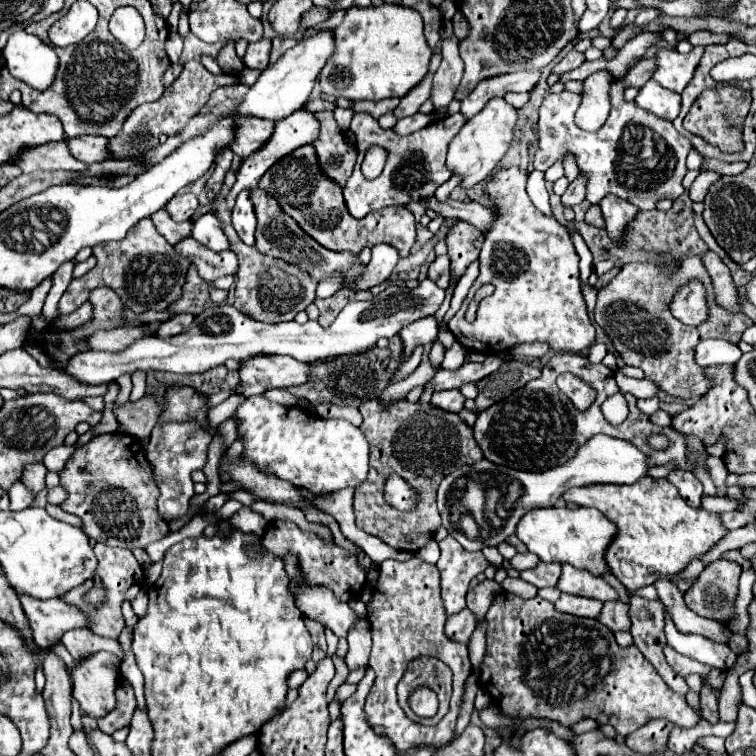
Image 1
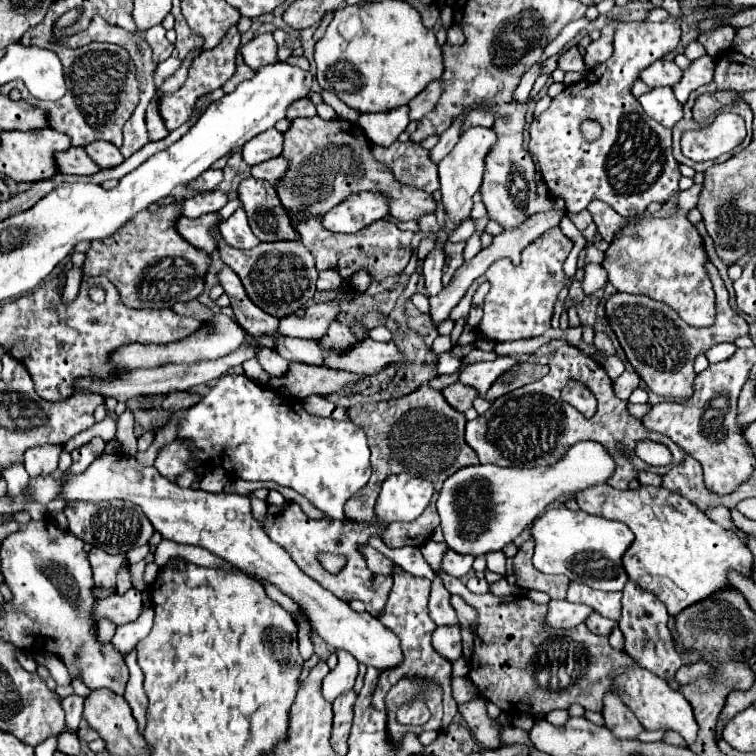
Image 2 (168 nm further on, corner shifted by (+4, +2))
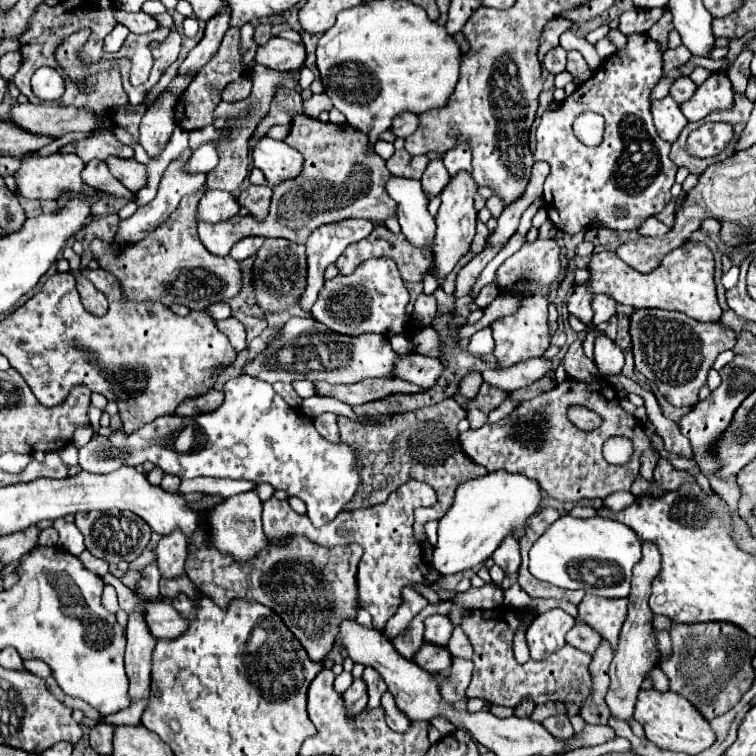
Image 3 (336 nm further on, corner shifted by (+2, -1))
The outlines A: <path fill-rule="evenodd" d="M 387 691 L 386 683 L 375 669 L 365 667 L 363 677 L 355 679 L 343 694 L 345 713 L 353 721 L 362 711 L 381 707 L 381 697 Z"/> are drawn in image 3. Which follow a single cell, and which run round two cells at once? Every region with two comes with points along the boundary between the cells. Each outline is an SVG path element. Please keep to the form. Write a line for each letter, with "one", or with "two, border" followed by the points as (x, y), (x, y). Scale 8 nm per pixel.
A: two, border (362, 678), (366, 686), (367, 709)

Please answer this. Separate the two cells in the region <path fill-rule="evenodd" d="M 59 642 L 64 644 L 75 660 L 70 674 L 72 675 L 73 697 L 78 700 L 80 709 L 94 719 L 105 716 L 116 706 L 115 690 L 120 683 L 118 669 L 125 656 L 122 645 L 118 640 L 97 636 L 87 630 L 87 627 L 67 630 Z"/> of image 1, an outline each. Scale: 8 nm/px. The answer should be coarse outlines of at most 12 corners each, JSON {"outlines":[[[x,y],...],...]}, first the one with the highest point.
{"outlines":[[[87,627],[67,630],[59,642],[75,661],[99,651],[120,660],[118,640],[101,638]],[[94,652],[73,663],[73,697],[90,717],[115,708],[120,663]]]}

